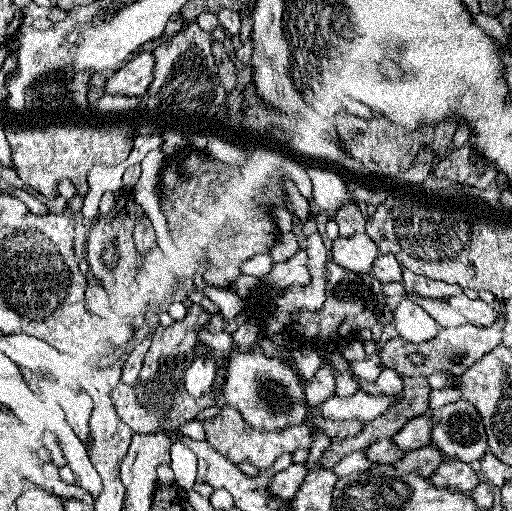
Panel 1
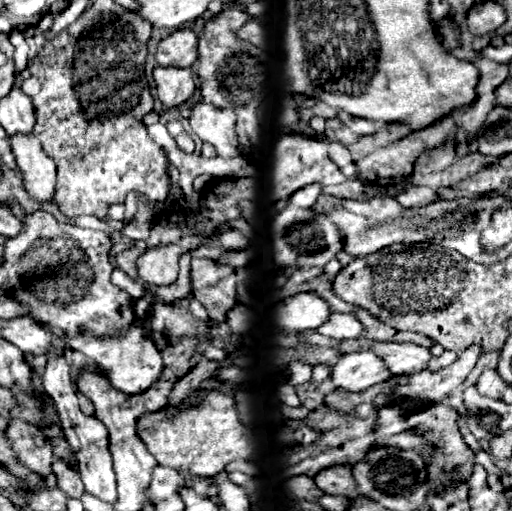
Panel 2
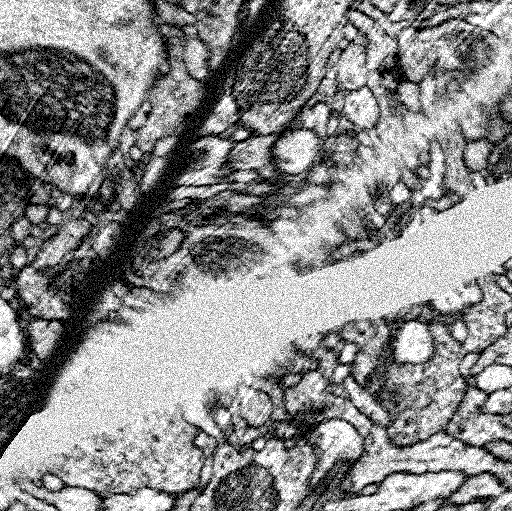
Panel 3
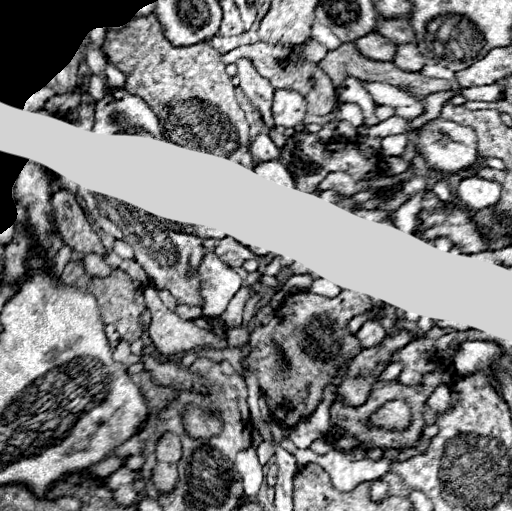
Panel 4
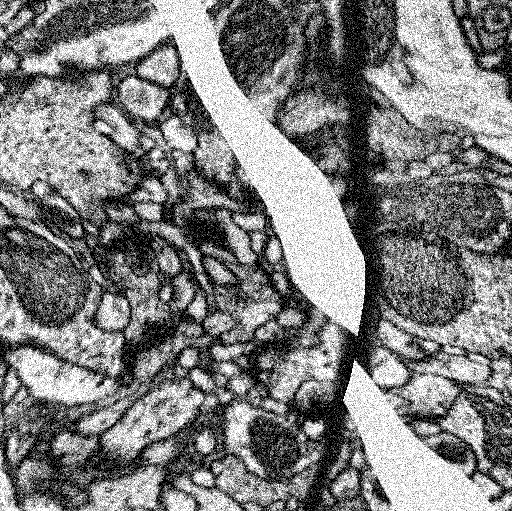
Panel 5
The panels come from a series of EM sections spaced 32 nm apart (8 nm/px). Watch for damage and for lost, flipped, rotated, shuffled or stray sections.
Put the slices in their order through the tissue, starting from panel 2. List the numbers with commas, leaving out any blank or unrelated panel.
2, 3, 4, 1, 5

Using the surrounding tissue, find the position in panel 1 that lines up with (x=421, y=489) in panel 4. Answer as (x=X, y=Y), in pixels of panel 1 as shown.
(x=50, y=219)

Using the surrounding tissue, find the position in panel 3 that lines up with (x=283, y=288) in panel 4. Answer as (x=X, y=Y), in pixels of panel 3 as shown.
(x=245, y=208)

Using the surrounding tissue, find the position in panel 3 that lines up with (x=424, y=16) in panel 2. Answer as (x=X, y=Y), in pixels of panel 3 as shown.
(x=44, y=3)

